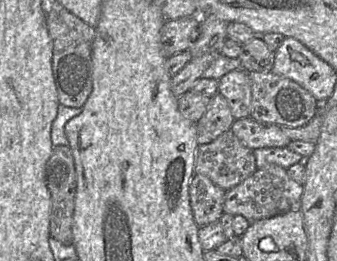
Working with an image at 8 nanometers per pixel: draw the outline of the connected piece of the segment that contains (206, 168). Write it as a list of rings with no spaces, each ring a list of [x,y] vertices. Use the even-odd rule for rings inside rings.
[[[230,130],[214,141],[199,144],[195,153],[195,174],[208,177],[228,191],[257,170],[252,149],[243,145]]]

